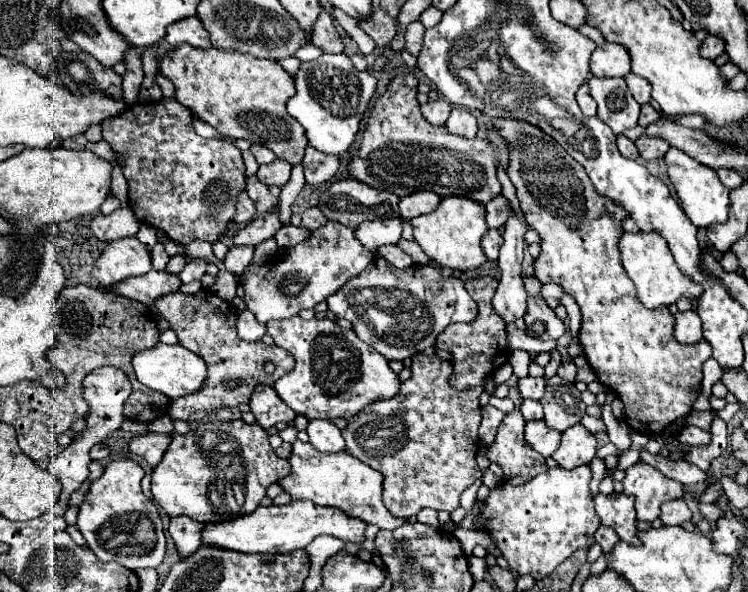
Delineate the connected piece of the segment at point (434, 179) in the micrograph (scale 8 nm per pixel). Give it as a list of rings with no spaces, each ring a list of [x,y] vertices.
[[[400,73],[390,81],[368,119],[358,155],[350,161],[350,175],[374,189],[388,189],[398,197],[416,191],[434,191],[442,197],[454,195],[488,203],[502,193],[496,177],[500,165],[498,151],[488,139],[460,139],[460,135],[452,135],[446,127],[428,123],[416,99],[418,83],[414,73]]]

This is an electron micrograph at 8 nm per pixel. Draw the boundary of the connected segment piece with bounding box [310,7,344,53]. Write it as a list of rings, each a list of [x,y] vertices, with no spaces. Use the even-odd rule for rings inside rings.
[[[322,7],[320,11],[320,19],[316,19],[316,27],[312,27],[312,39],[310,39],[312,45],[324,49],[326,53],[342,53],[344,51],[344,45],[342,45],[342,39],[332,23],[332,17],[330,13]]]

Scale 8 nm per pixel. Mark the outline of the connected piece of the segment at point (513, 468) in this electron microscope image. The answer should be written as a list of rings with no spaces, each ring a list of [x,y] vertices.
[[[514,409],[500,423],[496,441],[490,447],[480,449],[490,461],[502,467],[504,481],[510,485],[524,485],[532,477],[548,471],[546,459],[525,443],[525,425],[526,421],[522,419],[520,411]]]

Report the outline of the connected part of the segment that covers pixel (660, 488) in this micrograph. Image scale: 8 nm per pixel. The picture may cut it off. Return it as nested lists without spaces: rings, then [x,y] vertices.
[[[636,463],[628,467],[622,487],[624,495],[636,495],[636,513],[642,521],[658,519],[664,503],[684,497],[684,489],[678,481],[664,477],[648,463]]]

